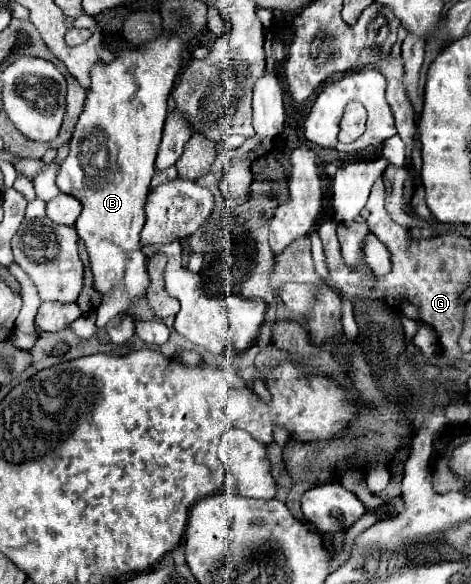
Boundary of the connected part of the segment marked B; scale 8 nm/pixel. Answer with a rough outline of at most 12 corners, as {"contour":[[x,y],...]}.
{"contour":[[184,37],[92,69],[58,189],[96,327],[150,285],[140,231]]}

